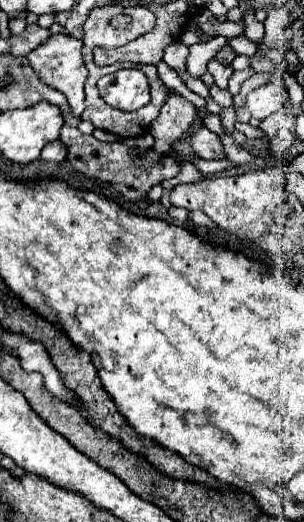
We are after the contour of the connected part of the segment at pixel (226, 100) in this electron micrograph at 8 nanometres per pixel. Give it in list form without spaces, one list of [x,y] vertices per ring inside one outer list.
[[[211,86],[209,92],[211,92],[211,98],[213,98],[221,108],[233,106],[233,96],[231,96],[229,90],[221,90],[221,88],[217,88],[217,86]]]

